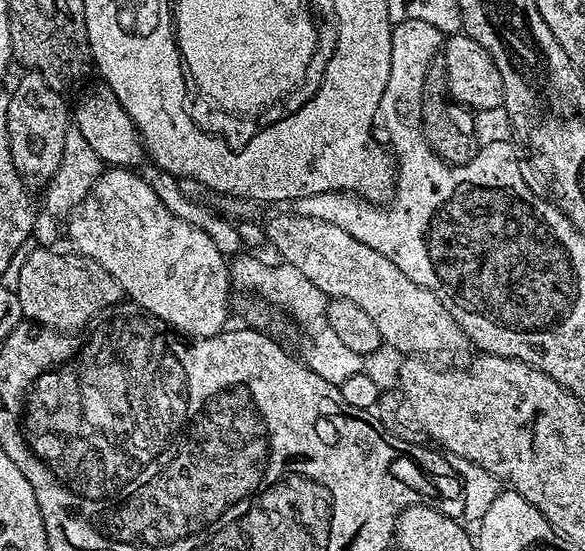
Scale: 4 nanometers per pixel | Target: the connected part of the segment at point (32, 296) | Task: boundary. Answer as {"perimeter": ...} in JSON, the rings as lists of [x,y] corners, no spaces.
{"perimeter":[[[39,245],[20,271],[17,295],[23,315],[29,321],[51,326],[53,330],[70,332],[93,323],[97,310],[105,311],[119,305],[124,295],[120,284],[103,266],[96,264],[96,260],[66,246]]]}

